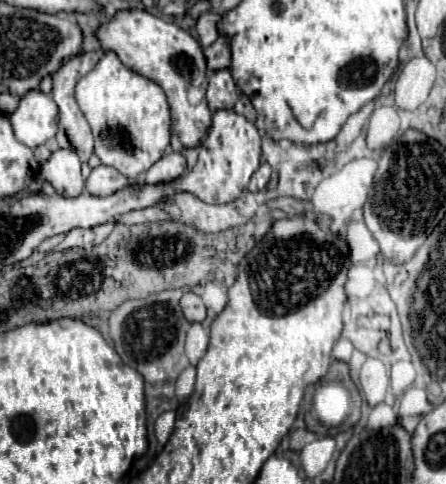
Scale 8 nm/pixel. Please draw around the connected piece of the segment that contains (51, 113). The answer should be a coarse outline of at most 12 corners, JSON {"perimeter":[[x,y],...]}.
{"perimeter":[[30,91],[10,115],[16,139],[28,147],[56,135],[58,105]]}

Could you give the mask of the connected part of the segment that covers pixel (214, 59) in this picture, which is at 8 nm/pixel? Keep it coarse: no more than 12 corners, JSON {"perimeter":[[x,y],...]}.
{"perimeter":[[218,37],[204,49],[210,71],[230,67],[226,37]]}

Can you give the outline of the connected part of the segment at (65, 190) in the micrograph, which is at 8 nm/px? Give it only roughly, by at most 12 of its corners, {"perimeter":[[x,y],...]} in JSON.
{"perimeter":[[56,149],[40,167],[62,197],[84,189],[80,159]]}

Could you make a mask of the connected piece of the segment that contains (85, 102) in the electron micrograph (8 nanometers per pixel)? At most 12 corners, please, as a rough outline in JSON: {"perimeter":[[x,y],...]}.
{"perimeter":[[112,51],[78,81],[94,153],[126,177],[170,145],[162,87]]}

